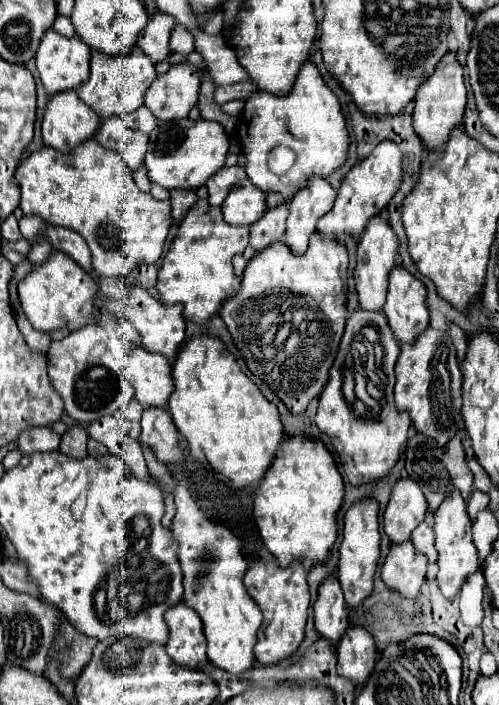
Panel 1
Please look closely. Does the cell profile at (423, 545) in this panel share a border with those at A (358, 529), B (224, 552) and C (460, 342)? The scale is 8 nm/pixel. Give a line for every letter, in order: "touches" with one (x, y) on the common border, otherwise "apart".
A: apart
B: apart
C: apart

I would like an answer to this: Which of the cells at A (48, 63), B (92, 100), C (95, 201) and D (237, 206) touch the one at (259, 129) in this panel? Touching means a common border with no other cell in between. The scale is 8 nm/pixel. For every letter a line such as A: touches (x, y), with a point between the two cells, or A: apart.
A: apart
B: apart
C: apart
D: touches (256, 185)

